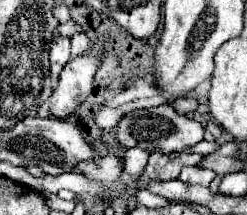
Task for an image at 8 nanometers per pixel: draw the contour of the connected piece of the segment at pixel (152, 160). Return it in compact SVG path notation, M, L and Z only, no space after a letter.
M151 154L145 172L139 178L139 186L137 190L145 190L147 184L151 182L151 174L153 178L165 182L165 180L175 180L181 172L181 168L185 166L197 166L201 162L203 156L199 154Z

